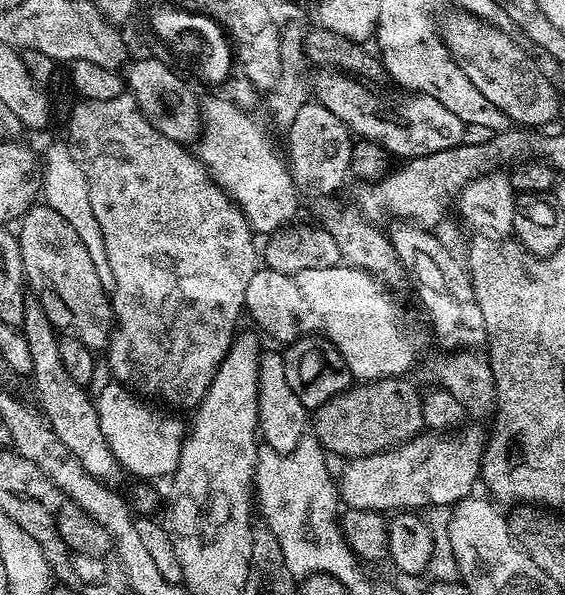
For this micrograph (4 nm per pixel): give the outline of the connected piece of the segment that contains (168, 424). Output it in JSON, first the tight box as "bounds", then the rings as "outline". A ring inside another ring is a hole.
{"bounds":[94,383,188,479],"outline":[[[107,383],[105,387],[97,390],[94,397],[94,406],[100,419],[100,431],[104,431],[104,439],[108,439],[108,447],[112,447],[112,455],[116,455],[123,470],[129,476],[131,473],[134,477],[140,477],[136,479],[166,479],[178,466],[188,425],[185,420],[173,417],[170,414],[173,412],[146,404],[150,403],[135,395],[126,386],[117,383]]]}

